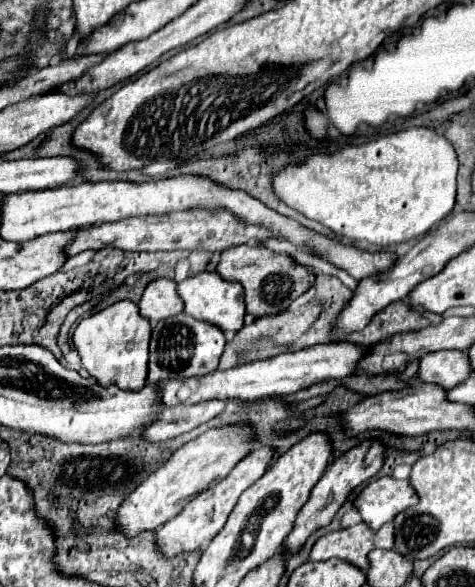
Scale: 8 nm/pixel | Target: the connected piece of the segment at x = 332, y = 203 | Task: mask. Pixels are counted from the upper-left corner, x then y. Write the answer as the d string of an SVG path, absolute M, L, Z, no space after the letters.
M407 128L365 144L345 144L333 154L309 154L303 162L291 162L273 174L275 196L293 210L321 222L349 242L365 242L375 248L417 240L447 218L455 206L457 154L451 142L431 128Z

